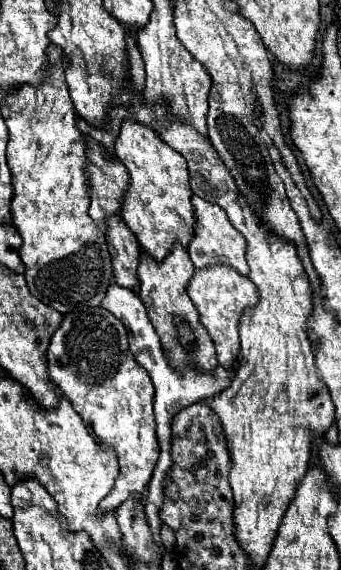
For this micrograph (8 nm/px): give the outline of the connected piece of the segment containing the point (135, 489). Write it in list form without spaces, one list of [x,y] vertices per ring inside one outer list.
[[[102,306],[66,314],[50,340],[48,364],[52,382],[76,408],[90,434],[112,446],[118,456],[120,474],[112,492],[102,500],[100,510],[112,512],[130,494],[144,494],[160,454],[152,412],[154,386],[146,370],[130,354],[124,324]]]

